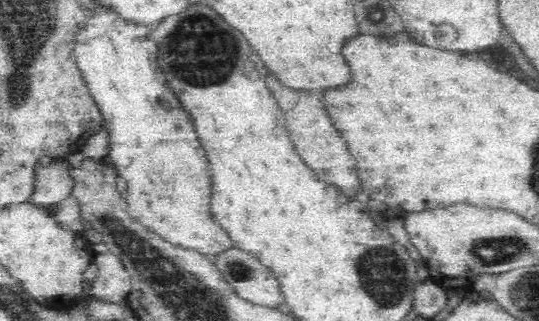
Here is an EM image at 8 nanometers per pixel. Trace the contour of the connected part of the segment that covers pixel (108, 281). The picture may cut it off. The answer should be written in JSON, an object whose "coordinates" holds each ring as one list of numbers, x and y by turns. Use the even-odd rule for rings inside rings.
{"coordinates":[[103,242,91,244,90,250,93,261,97,264,98,273,86,299,127,304,126,297,130,292,132,281,121,258,111,253]]}

